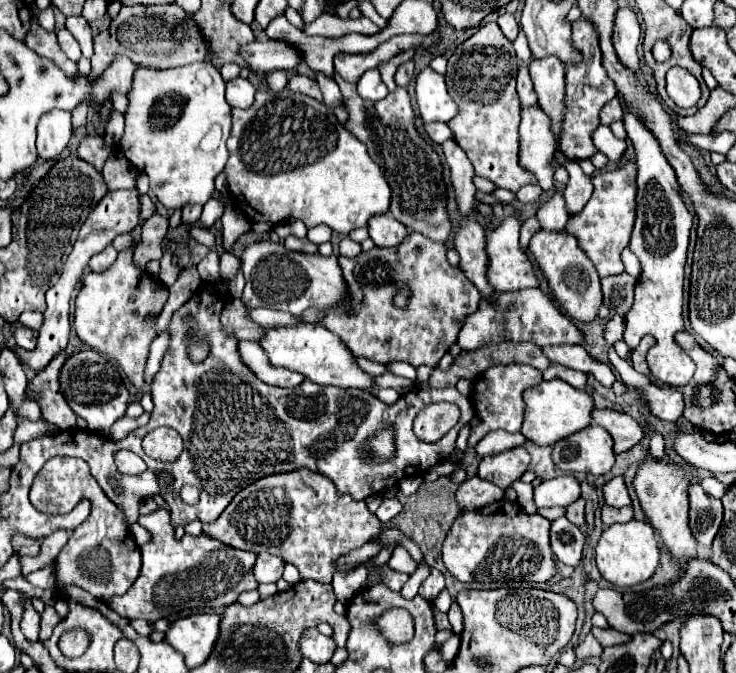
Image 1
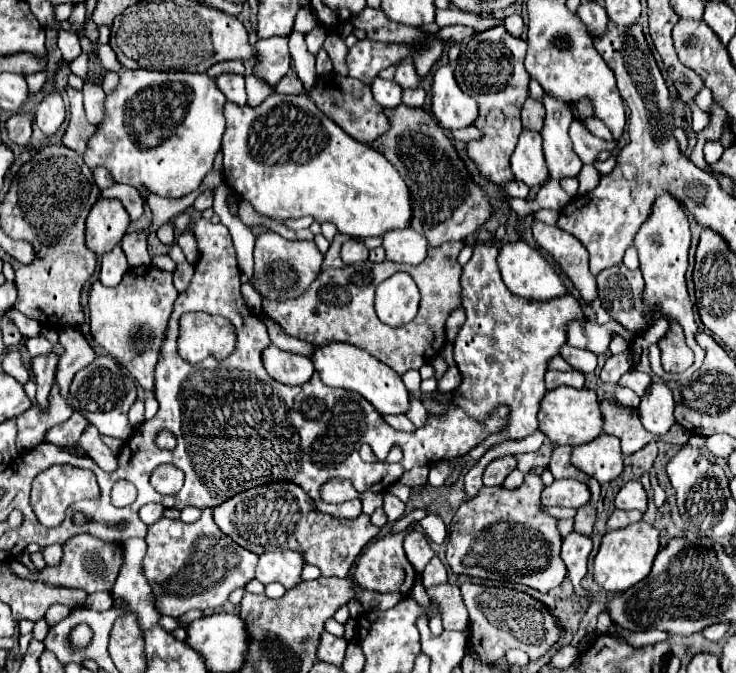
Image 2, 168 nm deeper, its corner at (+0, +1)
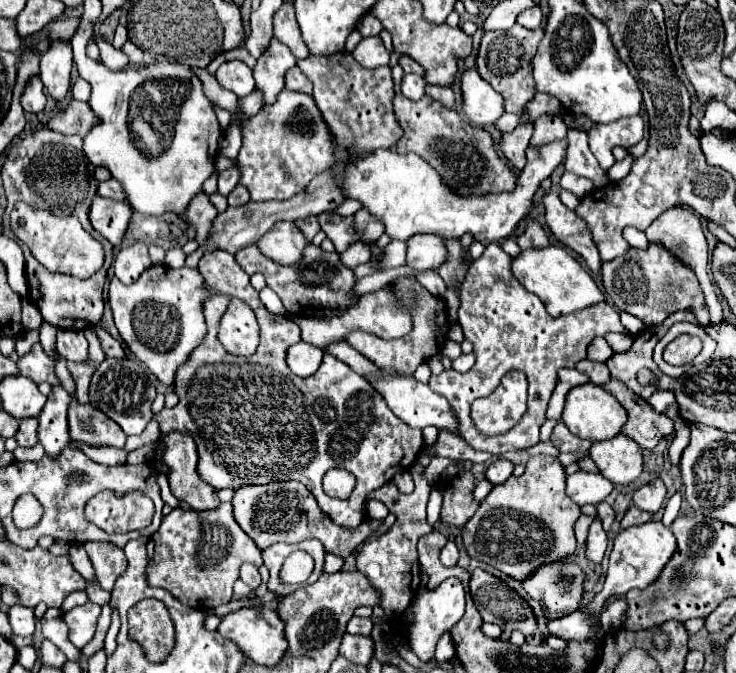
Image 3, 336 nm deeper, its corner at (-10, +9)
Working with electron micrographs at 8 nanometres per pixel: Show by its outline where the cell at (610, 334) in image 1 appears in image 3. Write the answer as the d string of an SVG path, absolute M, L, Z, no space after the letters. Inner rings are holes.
M610 333L610 335L606 335L606 341L614 349L614 353L626 353L626 351L630 351L634 337L628 333Z

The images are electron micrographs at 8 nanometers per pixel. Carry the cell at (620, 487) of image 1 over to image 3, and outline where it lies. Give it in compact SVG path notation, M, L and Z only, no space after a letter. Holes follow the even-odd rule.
M654 479L652 483L638 489L632 499L634 499L634 505L640 507L642 511L656 513L662 507L664 497L666 497L666 485L660 479Z

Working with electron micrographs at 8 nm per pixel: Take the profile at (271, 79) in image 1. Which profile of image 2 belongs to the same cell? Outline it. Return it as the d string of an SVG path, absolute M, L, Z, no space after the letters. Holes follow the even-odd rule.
M250 75L246 79L246 93L248 93L248 105L254 107L254 105L262 103L264 97L274 93L274 87L268 87L268 83L264 83L262 79L256 79L254 75Z

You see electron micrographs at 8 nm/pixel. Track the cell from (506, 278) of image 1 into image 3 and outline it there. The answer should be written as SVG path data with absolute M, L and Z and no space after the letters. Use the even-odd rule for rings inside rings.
M552 245L552 247L544 247L544 249L522 251L520 257L516 257L512 261L512 271L528 291L536 293L542 299L546 311L552 317L568 315L568 313L574 313L574 311L580 311L580 309L586 309L586 307L592 307L596 303L604 301L604 293L594 283L594 279L562 247Z

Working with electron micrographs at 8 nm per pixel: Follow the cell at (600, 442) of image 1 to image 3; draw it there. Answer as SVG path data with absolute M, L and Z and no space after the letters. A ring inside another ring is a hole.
M616 435L608 441L598 441L590 449L590 457L598 471L616 485L632 483L644 465L642 449L626 435Z

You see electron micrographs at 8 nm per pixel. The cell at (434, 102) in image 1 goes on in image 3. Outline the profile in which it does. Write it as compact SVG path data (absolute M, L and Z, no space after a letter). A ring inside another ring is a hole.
M470 69L462 75L462 93L464 93L464 113L470 123L484 127L496 123L504 113L504 99L498 95L490 83L482 81L476 69Z

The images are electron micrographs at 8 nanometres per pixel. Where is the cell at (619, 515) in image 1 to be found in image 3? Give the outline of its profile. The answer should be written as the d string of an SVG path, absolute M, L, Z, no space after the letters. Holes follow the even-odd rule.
M630 507L628 513L626 513L626 515L622 517L622 521L620 521L620 527L622 527L622 529L628 529L628 527L634 527L634 525L648 523L650 519L652 519L650 513L646 513L646 511L638 509L638 507Z

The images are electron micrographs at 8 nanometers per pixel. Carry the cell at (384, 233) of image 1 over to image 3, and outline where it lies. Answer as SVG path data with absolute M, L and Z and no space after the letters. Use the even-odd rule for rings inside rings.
M414 235L408 241L408 265L418 271L440 269L448 261L448 249L438 235Z

